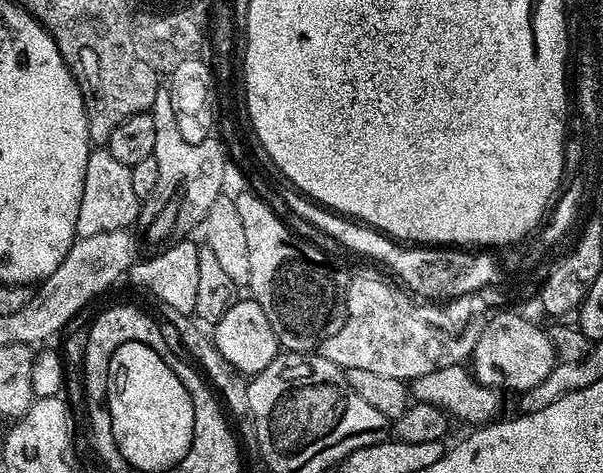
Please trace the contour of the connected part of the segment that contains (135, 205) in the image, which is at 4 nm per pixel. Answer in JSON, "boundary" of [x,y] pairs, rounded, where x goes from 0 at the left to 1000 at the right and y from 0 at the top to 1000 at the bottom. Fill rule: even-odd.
{"boundary":[[[181,313],[151,315],[146,355],[139,355],[139,414],[133,414],[133,448],[126,448],[129,503],[159,499],[166,490],[192,490],[221,480],[229,465],[232,421],[219,400],[219,364],[199,347]]]}

